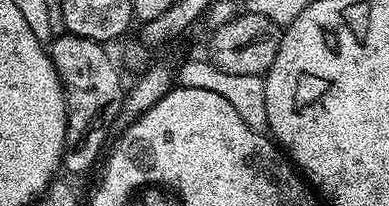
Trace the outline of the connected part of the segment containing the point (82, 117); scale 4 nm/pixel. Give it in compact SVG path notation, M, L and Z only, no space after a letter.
M67 32L57 33L50 43L50 57L68 105L68 139L64 142L62 166L72 174L84 174L95 164L104 146L104 133L112 130L123 108L126 83L120 79L119 68L104 50L107 49L99 42Z

